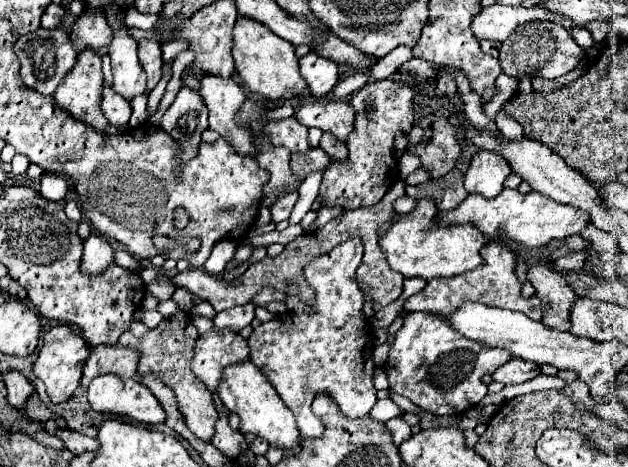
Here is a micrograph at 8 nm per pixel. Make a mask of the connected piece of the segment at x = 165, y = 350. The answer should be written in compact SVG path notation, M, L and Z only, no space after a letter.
M176 313L172 317L164 317L162 323L156 329L150 329L148 335L140 341L136 339L130 331L126 331L120 339L118 339L118 347L126 347L126 349L134 349L140 353L140 361L138 361L138 369L140 373L154 373L156 377L160 377L176 395L178 401L178 409L182 411L182 415L186 417L186 425L188 429L202 441L210 443L214 439L214 431L216 431L216 421L218 411L214 407L212 401L212 393L208 391L208 387L194 375L192 371L192 357L194 357L194 345L198 339L198 331L190 319L190 315L186 313Z

